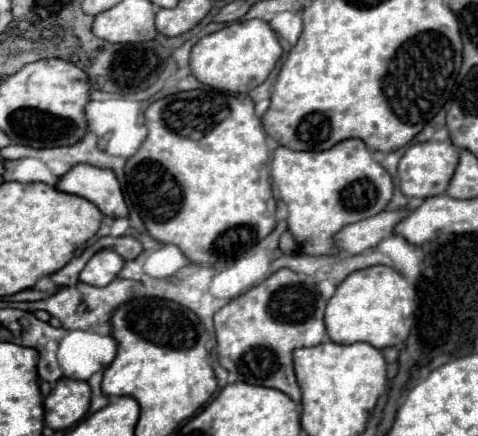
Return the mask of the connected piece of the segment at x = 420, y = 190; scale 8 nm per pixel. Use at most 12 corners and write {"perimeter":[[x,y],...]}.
{"perimeter":[[453,143],[411,145],[399,161],[403,195],[443,195],[457,167]]}

